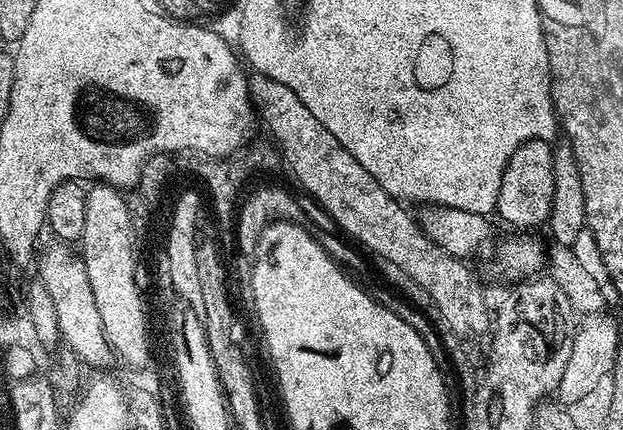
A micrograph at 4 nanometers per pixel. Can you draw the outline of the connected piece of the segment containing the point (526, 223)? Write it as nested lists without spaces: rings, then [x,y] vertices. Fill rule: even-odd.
[[[528,140],[511,154],[499,182],[499,198],[495,209],[513,230],[537,230],[551,214],[551,198],[555,198],[554,145],[548,140]]]

